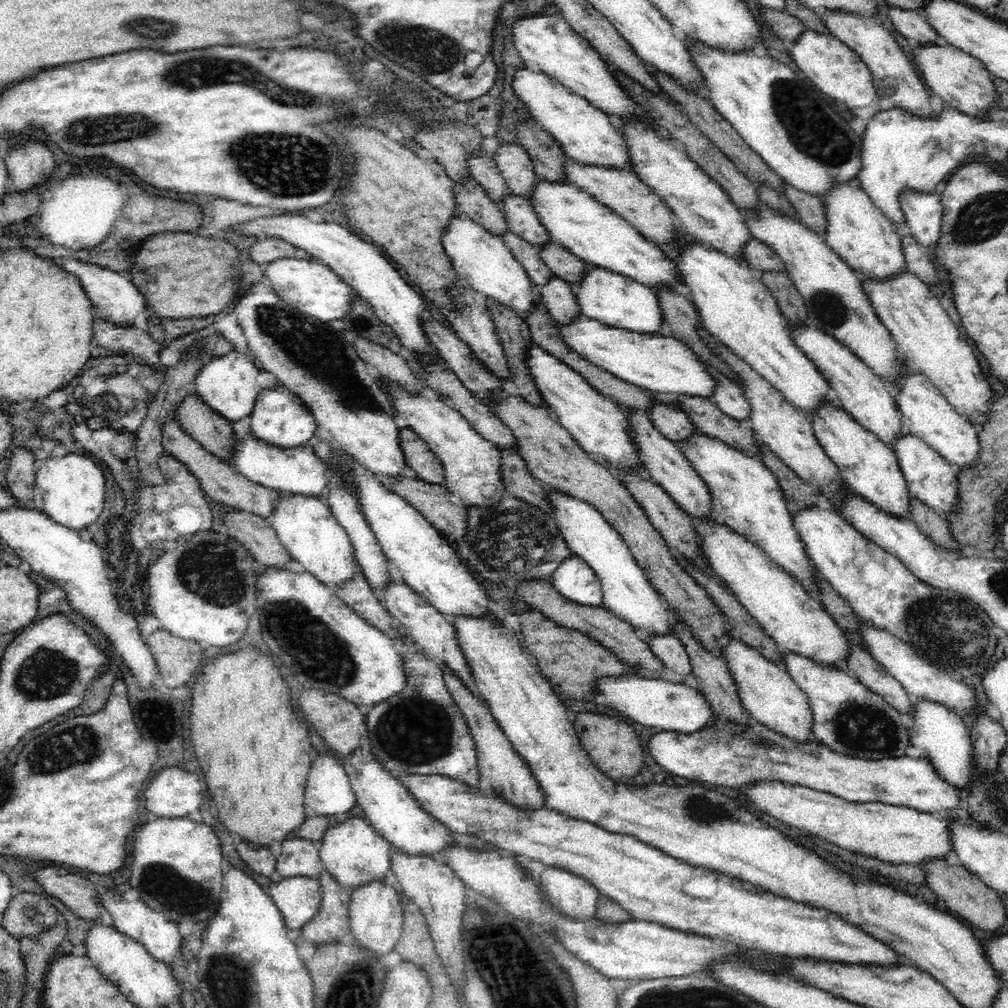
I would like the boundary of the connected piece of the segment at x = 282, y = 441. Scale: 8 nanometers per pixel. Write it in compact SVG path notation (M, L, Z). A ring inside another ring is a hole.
M283 384L276 389L261 389L250 414L251 431L255 436L276 446L298 446L310 440L317 424L306 403L294 395Z

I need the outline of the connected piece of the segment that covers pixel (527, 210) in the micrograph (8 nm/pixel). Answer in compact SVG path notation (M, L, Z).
M508 195L500 207L514 234L540 248L552 243L550 233L538 218L530 199Z

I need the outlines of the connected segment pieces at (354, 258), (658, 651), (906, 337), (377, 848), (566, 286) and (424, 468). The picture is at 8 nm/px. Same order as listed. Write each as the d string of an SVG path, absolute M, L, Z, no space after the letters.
M286 214L286 216L260 216L259 218L252 218L247 221L243 221L236 224L231 224L227 227L228 231L232 231L232 233L236 233L236 235L240 235L242 237L250 237L252 239L256 238L278 238L284 242L290 243L292 246L296 246L296 248L305 250L308 254L312 255L315 260L318 262L325 263L328 265L341 279L342 282L345 282L346 284L349 284L355 292L357 292L357 296L364 300L365 302L368 302L372 305L372 308L374 309L375 314L377 317L382 320L382 322L385 322L387 325L390 325L390 329L393 330L393 332L396 334L397 338L402 344L403 350L405 353L410 353L412 357L417 360L418 364L427 364L427 366L443 366L447 372L450 372L450 367L446 365L446 361L440 357L440 353L438 353L438 349L434 347L434 344L432 344L432 341L428 339L428 335L426 335L426 328L423 325L423 322L426 319L432 319L428 317L428 310L426 310L426 306L424 306L424 298L420 298L420 294L402 278L400 275L400 272L394 268L394 263L384 254L384 252L376 246L373 242L369 241L369 239L366 239L363 236L360 236L357 232L350 232L350 230L346 230L346 228L342 228L340 224L332 224L332 222L312 222L312 220L308 220L306 216L292 216L292 214Z
M650 635L645 637L652 652L665 664L668 670L673 670L680 676L688 676L692 672L692 665L684 643L678 636Z
M912 236L901 237L910 273L903 272L887 281L870 281L862 277L864 290L882 324L890 331L898 353L904 354L908 367L938 387L957 414L982 428L992 414L992 407L988 408L988 402L992 402L992 386L974 356L974 350L966 344L938 298L930 292L930 284L942 282L936 262L932 260L932 251Z
M344 818L340 822L328 828L324 837L320 840L319 853L325 870L344 887L354 890L363 886L363 883L382 881L391 869L391 860L388 850L392 847L384 837L378 835L374 828L368 824L366 818Z
M559 277L551 278L550 282L540 287L540 293L544 308L560 326L569 325L582 315L574 286Z
M402 427L399 437L406 465L414 470L418 480L444 485L445 475L442 461L434 454L428 443L411 428Z

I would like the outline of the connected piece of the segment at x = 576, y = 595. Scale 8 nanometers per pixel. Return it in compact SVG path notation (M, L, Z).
M571 553L552 573L552 583L564 598L588 606L602 605L602 583L590 565Z

